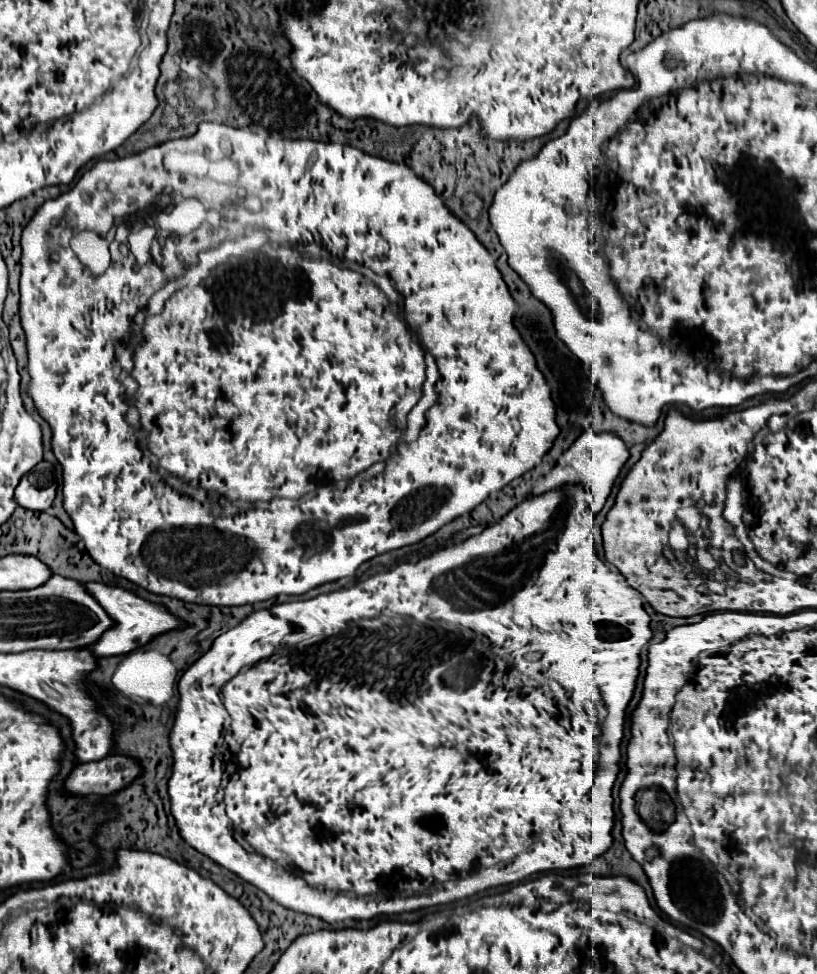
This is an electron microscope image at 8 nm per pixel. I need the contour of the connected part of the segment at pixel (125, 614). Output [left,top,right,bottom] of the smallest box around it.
[83,582,183,656]

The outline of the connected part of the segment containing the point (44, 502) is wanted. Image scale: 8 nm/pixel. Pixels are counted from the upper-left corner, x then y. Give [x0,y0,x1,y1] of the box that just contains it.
[15,460,57,512]

